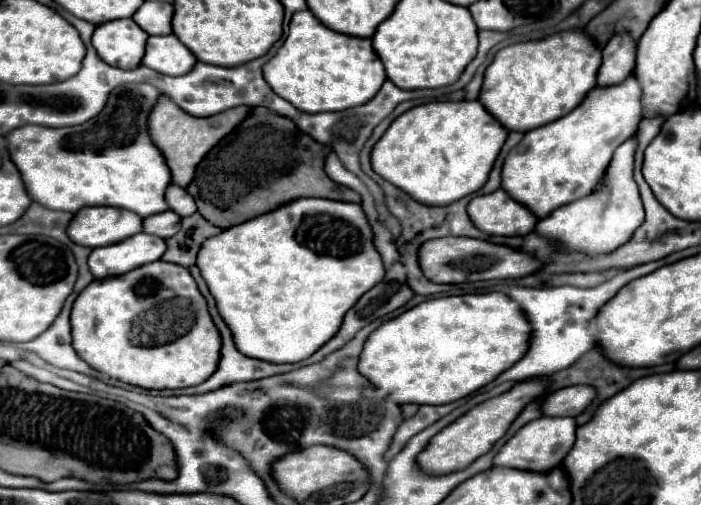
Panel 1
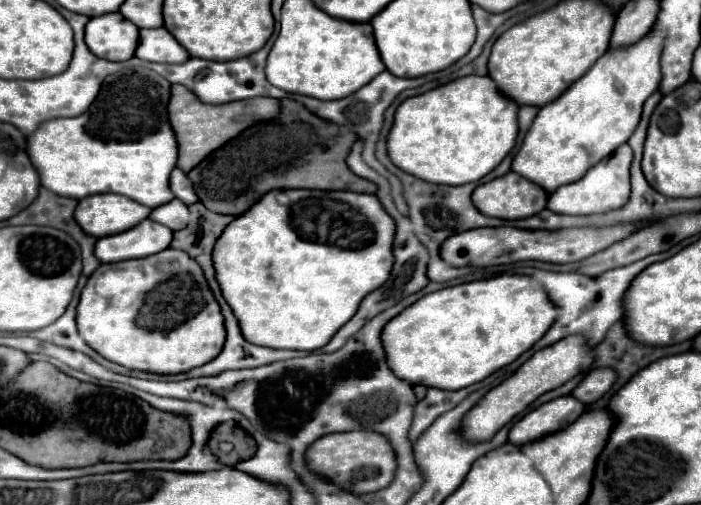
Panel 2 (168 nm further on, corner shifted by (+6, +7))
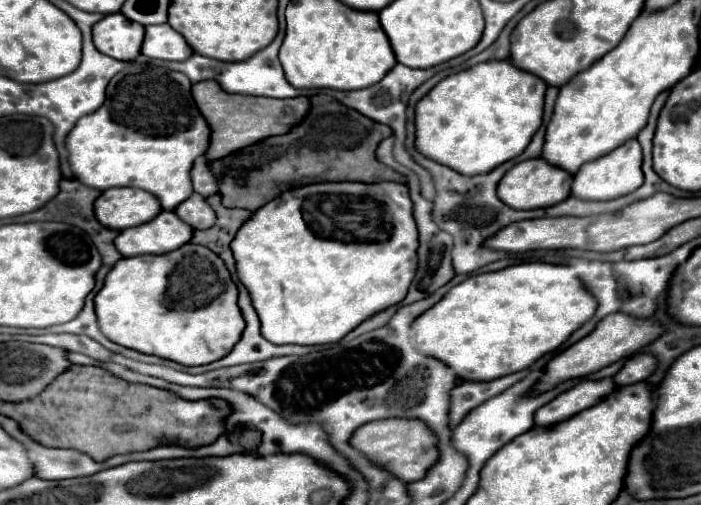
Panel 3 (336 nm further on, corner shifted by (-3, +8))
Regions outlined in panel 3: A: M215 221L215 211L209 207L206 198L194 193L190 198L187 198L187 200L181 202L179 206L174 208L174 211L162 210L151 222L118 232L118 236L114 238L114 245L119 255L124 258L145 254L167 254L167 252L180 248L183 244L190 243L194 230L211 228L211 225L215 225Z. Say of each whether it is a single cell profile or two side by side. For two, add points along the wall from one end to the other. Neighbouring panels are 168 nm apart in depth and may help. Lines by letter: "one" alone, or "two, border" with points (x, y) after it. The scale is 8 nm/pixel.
A: two, border (174, 211), (180, 219), (194, 229)

